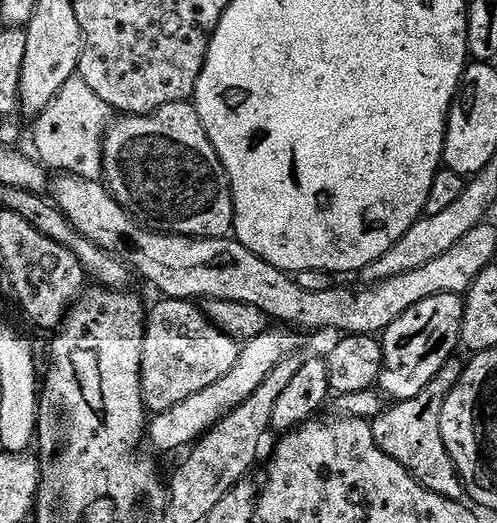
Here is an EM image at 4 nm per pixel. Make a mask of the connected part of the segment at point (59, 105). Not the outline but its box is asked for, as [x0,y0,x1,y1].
[34,73,104,179]

